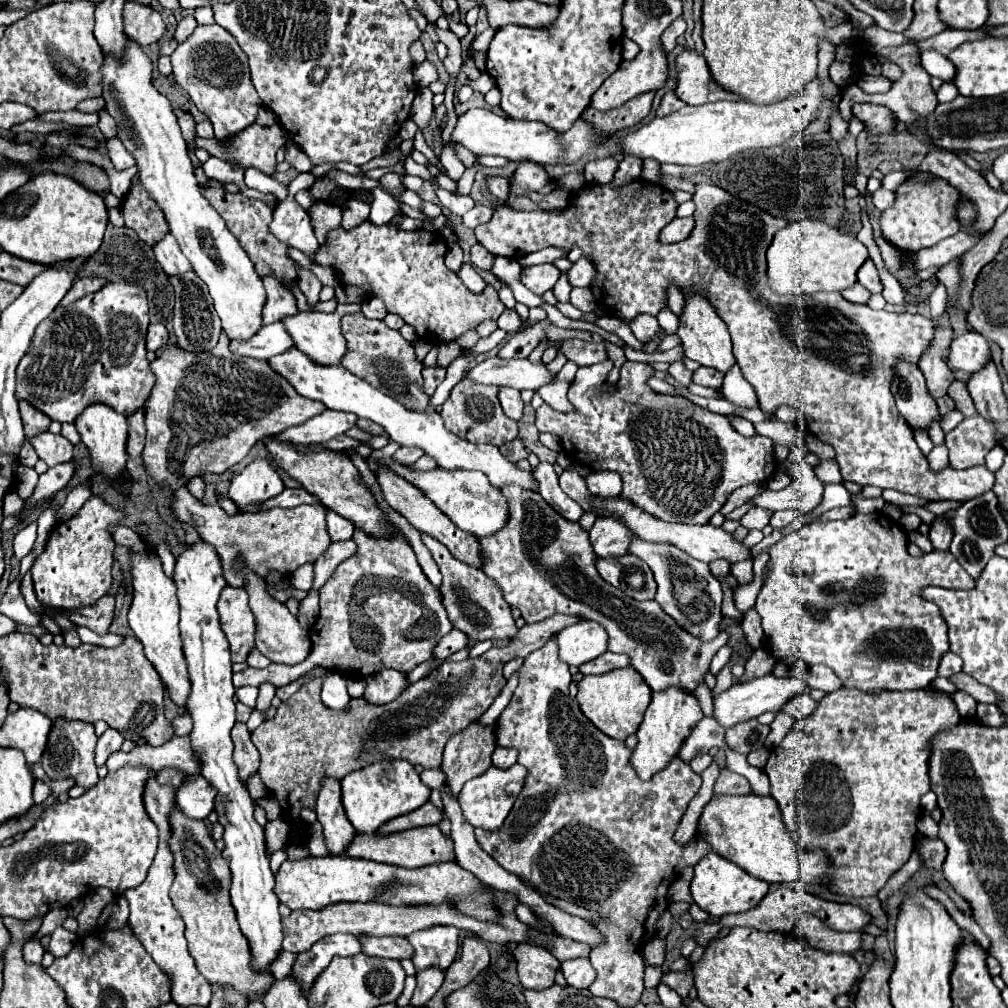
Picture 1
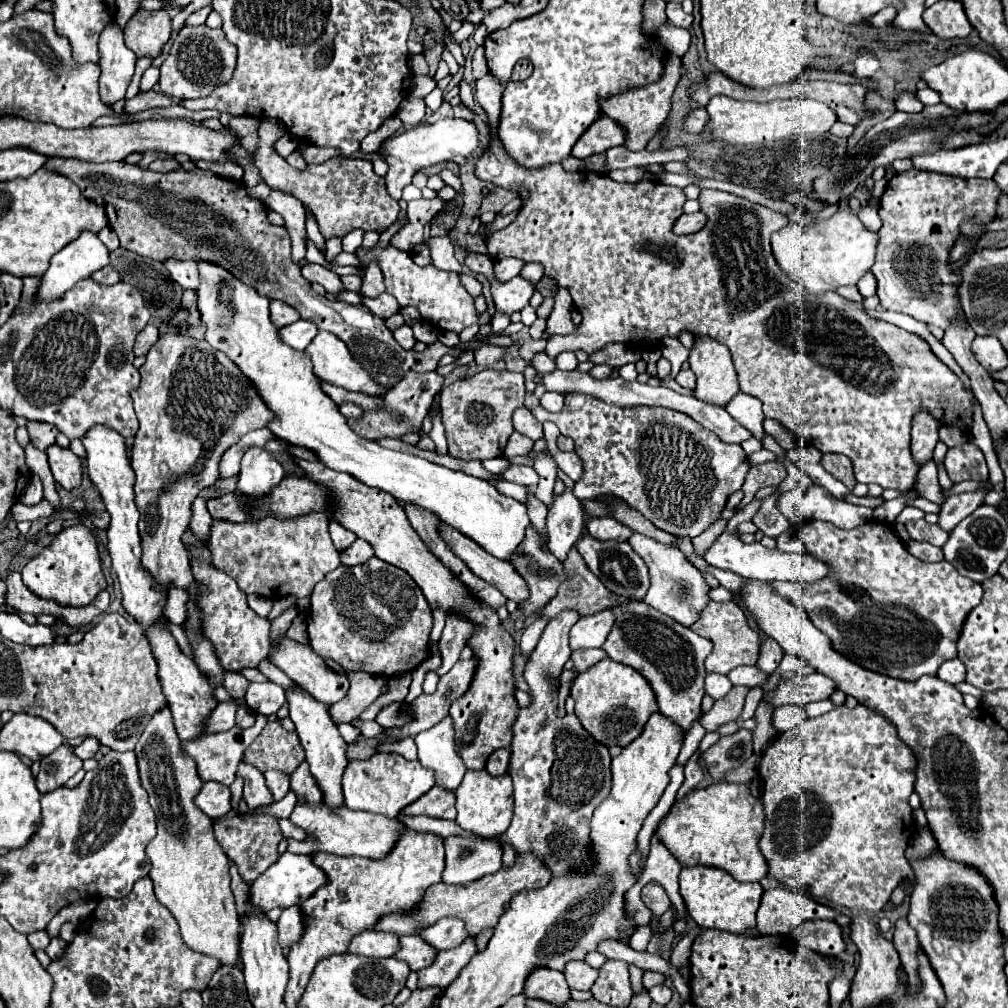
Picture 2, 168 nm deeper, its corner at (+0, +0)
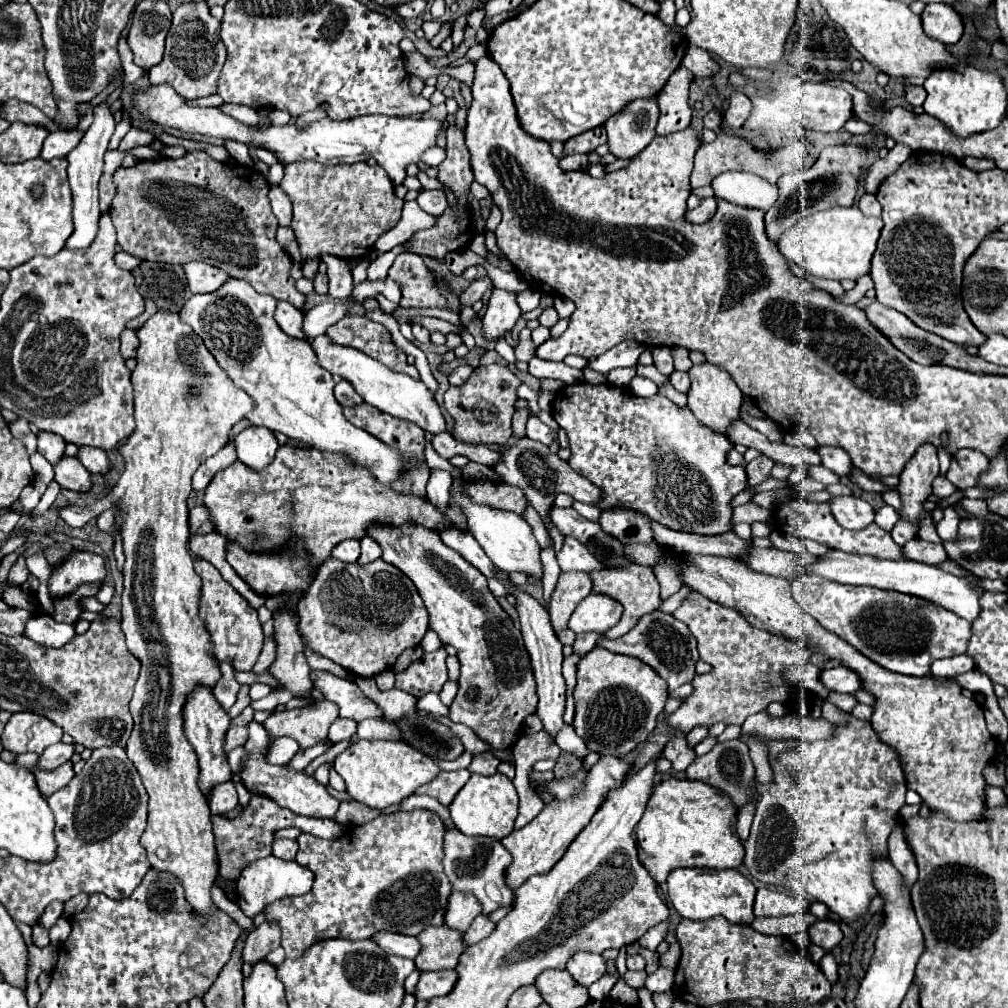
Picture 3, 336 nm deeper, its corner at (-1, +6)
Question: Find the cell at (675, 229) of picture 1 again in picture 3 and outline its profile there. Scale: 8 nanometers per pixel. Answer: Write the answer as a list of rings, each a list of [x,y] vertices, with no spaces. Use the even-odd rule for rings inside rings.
[[[706,198],[706,200],[702,200],[702,202],[700,202],[700,206],[698,206],[698,208],[688,210],[686,220],[690,220],[692,224],[702,224],[702,222],[706,222],[706,220],[710,220],[710,218],[714,216],[716,208],[718,208],[716,198]]]

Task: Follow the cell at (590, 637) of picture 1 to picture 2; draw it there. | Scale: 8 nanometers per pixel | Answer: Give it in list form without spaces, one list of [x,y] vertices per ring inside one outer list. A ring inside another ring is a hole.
[[[609,610],[583,616],[579,622],[571,628],[569,644],[571,650],[581,650],[581,648],[601,648],[603,642],[607,640],[611,626],[613,626],[613,614]]]

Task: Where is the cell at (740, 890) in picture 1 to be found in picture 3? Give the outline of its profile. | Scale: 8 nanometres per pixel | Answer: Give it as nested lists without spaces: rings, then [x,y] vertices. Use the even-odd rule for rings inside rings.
[[[678,868],[668,874],[668,900],[682,918],[708,920],[724,916],[732,924],[752,924],[754,920],[754,884],[736,870],[706,870],[706,868]]]

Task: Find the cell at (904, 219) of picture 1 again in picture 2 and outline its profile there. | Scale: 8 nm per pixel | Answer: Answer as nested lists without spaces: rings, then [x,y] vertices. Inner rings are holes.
[[[915,168],[901,172],[891,186],[887,184],[879,202],[883,226],[877,232],[877,254],[871,266],[877,278],[881,306],[945,330],[959,314],[957,300],[953,298],[959,280],[955,270],[949,268],[947,254],[959,236],[959,224],[963,220],[975,218],[977,222],[991,222],[995,218],[999,192],[995,180],[959,178]]]

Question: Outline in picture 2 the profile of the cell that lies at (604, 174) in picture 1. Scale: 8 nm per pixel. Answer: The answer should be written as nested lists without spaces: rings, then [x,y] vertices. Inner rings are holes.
[[[627,146],[611,148],[605,152],[605,166],[607,172],[613,170],[623,170],[623,168],[633,168],[633,166],[649,166],[649,164],[667,164],[671,160],[685,160],[687,158],[687,148],[673,148],[673,150],[641,150],[641,152],[631,152]]]

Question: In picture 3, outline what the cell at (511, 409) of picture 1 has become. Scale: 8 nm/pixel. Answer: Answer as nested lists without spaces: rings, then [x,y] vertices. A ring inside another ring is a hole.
[[[530,416],[528,418],[528,424],[526,424],[526,436],[530,440],[536,440],[536,442],[542,442],[542,444],[552,444],[556,434],[554,430],[550,430],[544,422],[540,422],[536,416]]]

